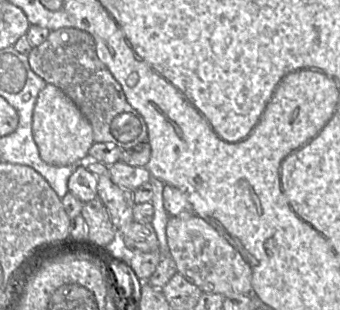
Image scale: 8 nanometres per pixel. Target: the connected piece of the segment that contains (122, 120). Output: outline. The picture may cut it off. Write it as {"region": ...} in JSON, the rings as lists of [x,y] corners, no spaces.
{"region":[[[77,28],[50,31],[47,39],[28,54],[31,69],[46,83],[62,90],[90,122],[94,142],[110,142],[125,150],[148,142],[142,115],[127,101],[123,88],[97,55],[93,37]]]}

